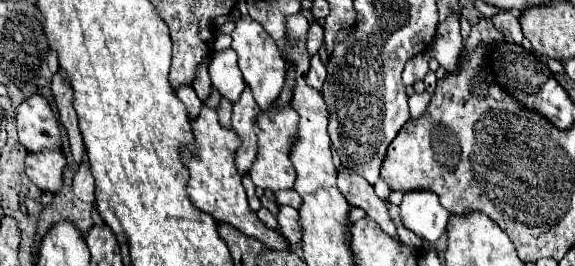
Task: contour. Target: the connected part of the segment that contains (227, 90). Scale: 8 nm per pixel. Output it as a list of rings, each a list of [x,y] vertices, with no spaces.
[[[233,48],[213,52],[211,62],[209,62],[209,76],[213,82],[213,88],[225,96],[229,102],[239,100],[245,82],[237,66],[237,52]]]

